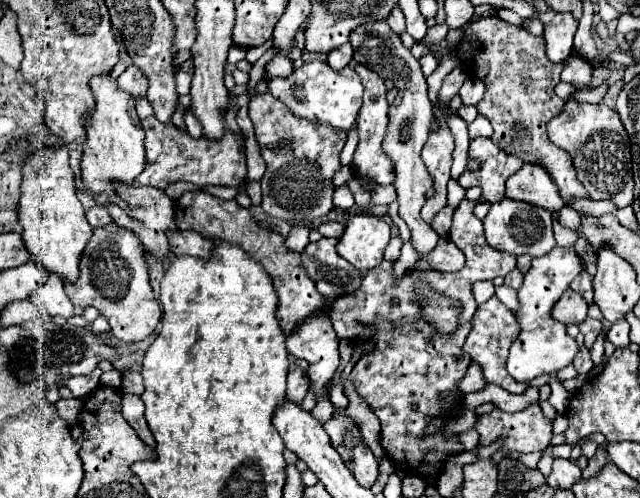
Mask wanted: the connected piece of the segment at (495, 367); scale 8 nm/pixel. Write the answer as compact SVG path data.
M491 296L487 302L479 304L479 308L473 316L473 328L471 328L471 332L463 344L463 350L471 356L471 360L483 368L485 380L493 382L493 384L497 384L497 386L501 386L513 394L521 394L527 388L527 384L513 382L513 378L509 378L509 374L505 370L507 352L509 352L509 346L513 344L513 338L517 338L517 334L519 334L519 326L517 326L513 312L497 296Z

